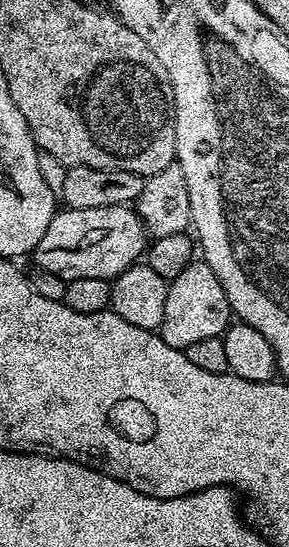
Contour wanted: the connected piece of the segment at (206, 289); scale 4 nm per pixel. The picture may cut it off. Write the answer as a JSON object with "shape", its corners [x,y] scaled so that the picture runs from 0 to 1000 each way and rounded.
{"shape":[[[668,477],[581,516],[571,580],[543,609],[571,631],[644,638],[682,623],[709,623],[709,616],[768,614],[803,583],[806,570],[779,543],[779,528],[765,528],[765,514],[751,514],[751,499],[737,499],[716,481]]]}

